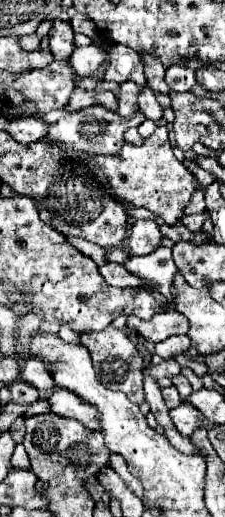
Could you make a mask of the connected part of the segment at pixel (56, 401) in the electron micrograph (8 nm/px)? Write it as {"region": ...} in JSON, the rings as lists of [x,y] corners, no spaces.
{"region":[[[57,388],[47,400],[55,414],[65,416],[65,418],[75,418],[75,420],[83,422],[89,430],[99,430],[97,408],[89,406],[87,402],[81,402],[81,398],[77,398],[77,394],[73,394],[71,390]]]}

